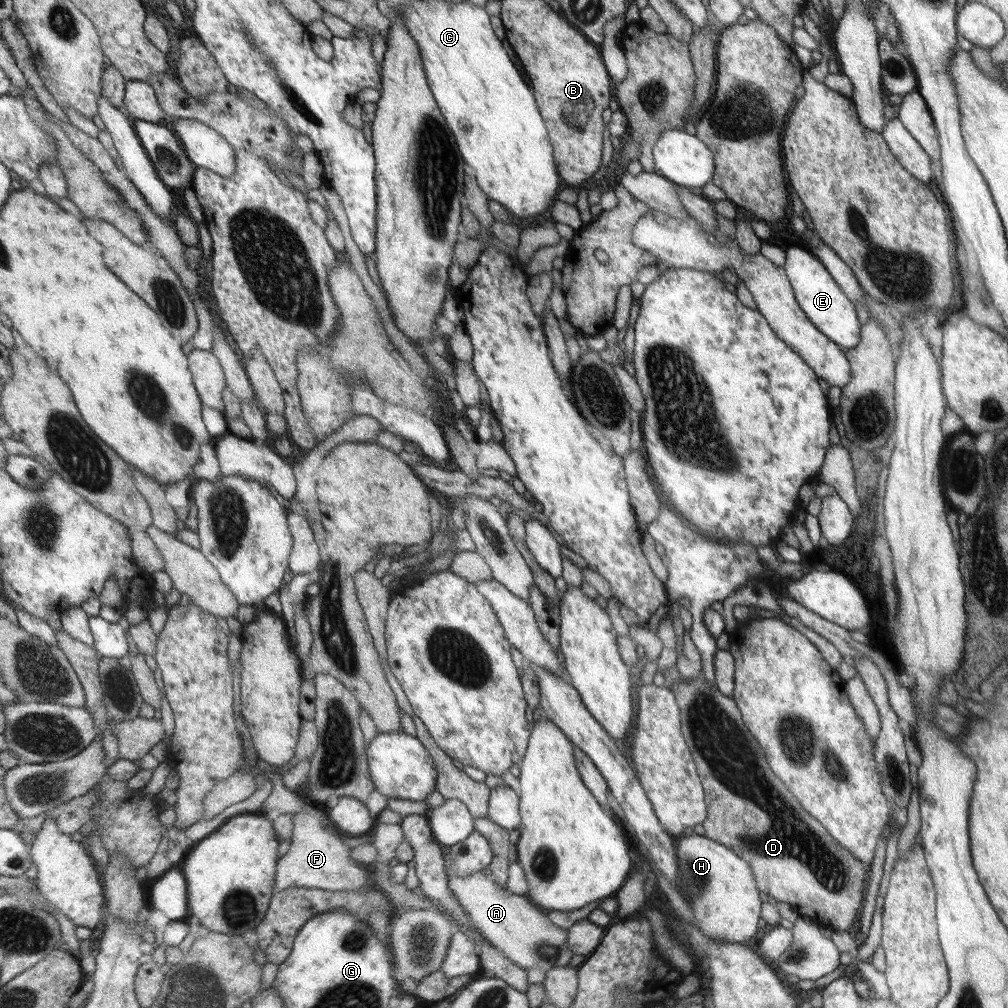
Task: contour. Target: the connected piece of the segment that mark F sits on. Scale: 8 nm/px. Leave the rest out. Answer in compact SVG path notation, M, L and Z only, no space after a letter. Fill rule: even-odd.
M303 796L303 806L299 812L291 815L293 836L289 850L278 860L278 868L274 872L274 890L279 892L289 887L307 887L328 891L345 891L346 893L360 893L367 887L367 874L361 868L361 863L349 858L351 846L337 840L329 834L323 826L325 814L317 810L311 801Z

